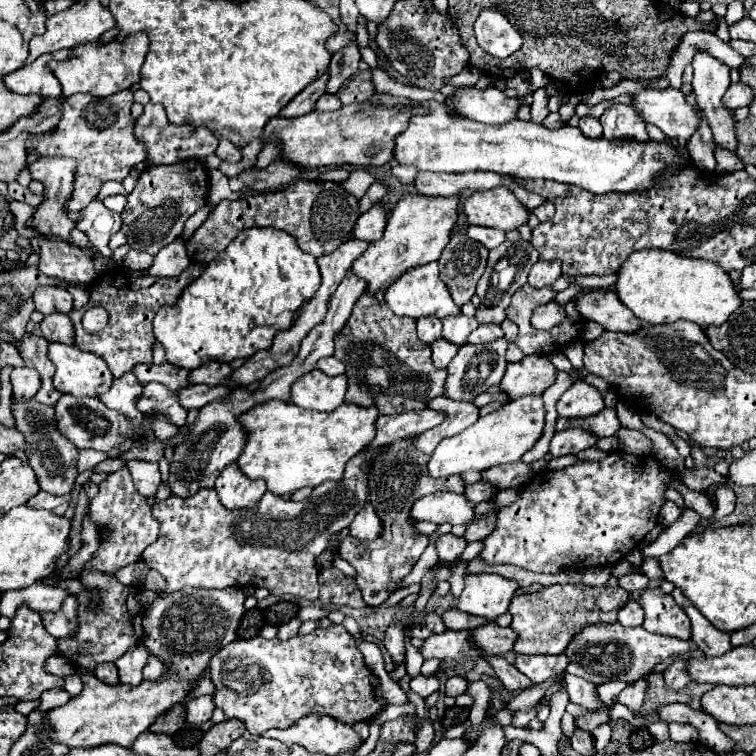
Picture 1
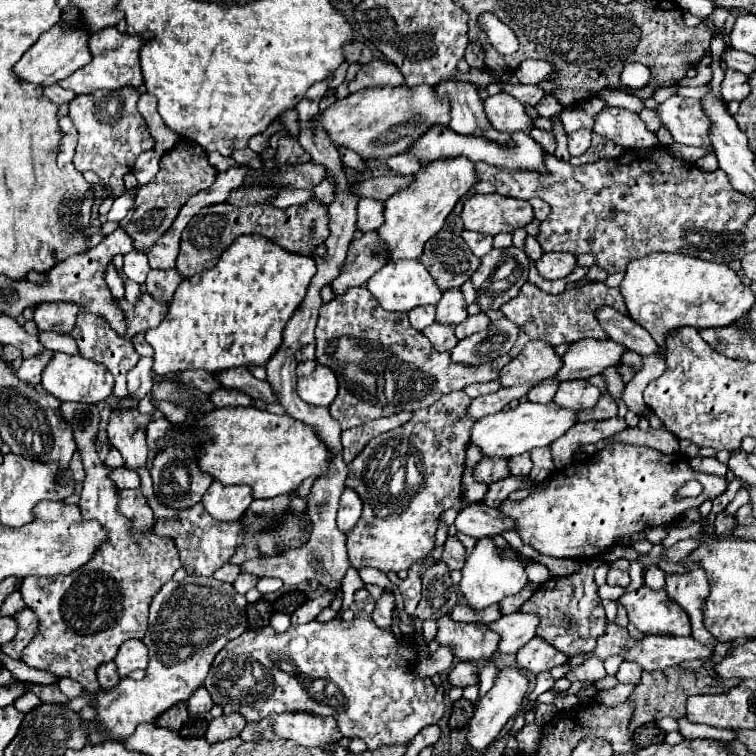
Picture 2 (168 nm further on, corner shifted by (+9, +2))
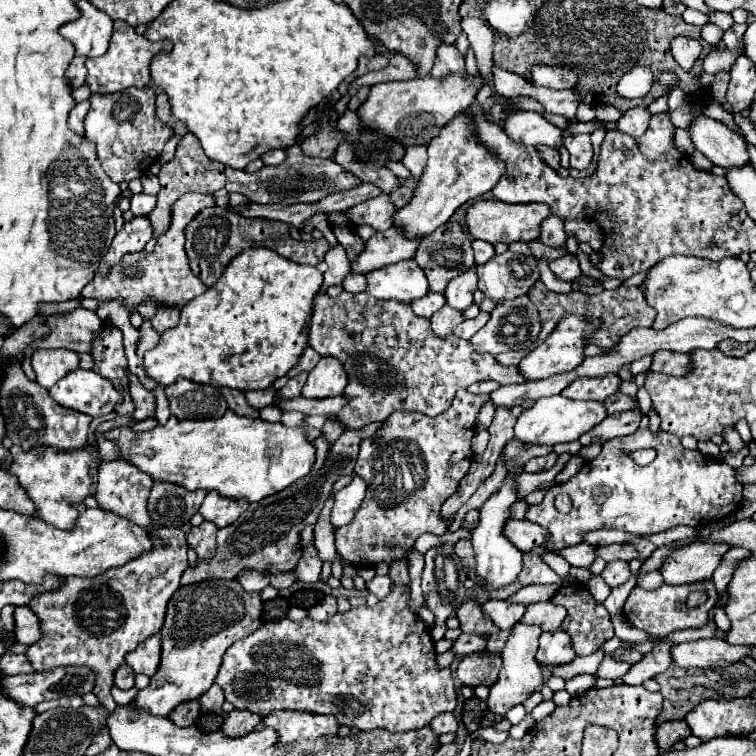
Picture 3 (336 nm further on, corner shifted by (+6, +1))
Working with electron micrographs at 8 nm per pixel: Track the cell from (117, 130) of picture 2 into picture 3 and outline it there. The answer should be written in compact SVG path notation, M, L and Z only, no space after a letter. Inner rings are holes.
M127 88L117 94L91 94L91 110L85 118L85 136L97 142L97 154L103 170L113 182L129 182L147 174L149 166L163 152L165 142L175 134L171 126L161 122L155 114L155 88ZM125 102L125 120L123 104ZM155 150L155 152L153 152Z

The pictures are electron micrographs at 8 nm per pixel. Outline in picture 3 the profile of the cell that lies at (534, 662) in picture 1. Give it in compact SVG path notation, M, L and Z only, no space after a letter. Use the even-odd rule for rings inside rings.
M565 630L555 632L543 632L539 638L539 650L537 650L537 662L541 664L567 664L575 658L575 650L571 646L569 634Z

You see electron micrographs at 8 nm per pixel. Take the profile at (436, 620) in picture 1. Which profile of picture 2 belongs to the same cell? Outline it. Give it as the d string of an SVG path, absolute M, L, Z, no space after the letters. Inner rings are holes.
M438 561L422 577L422 599L414 611L414 619L438 619L454 609L458 599L456 587L450 581L450 569Z

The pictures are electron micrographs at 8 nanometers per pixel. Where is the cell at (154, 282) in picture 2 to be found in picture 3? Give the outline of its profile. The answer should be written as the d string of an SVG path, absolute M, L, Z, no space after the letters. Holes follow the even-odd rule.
M157 308L157 314L151 320L151 326L161 336L165 330L177 326L177 318L179 318L179 310L175 310L175 308Z

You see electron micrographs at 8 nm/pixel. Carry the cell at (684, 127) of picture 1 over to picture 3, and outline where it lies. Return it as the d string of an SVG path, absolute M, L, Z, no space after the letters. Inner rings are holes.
M695 114L689 134L695 148L721 168L729 170L751 164L747 142L739 134L731 132L725 124L711 120L705 114Z

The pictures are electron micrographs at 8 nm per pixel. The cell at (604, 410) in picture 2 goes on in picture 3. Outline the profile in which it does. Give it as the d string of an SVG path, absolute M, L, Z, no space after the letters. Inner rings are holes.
M615 392L605 400L605 406L609 410L609 414L615 412L625 412L625 410L633 410L637 406L637 400L633 396L627 396L623 392Z

